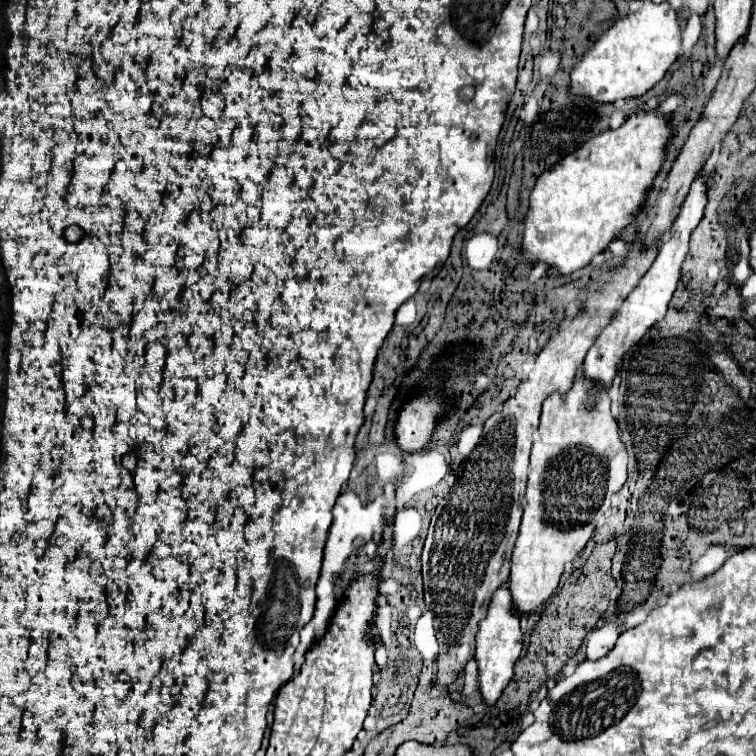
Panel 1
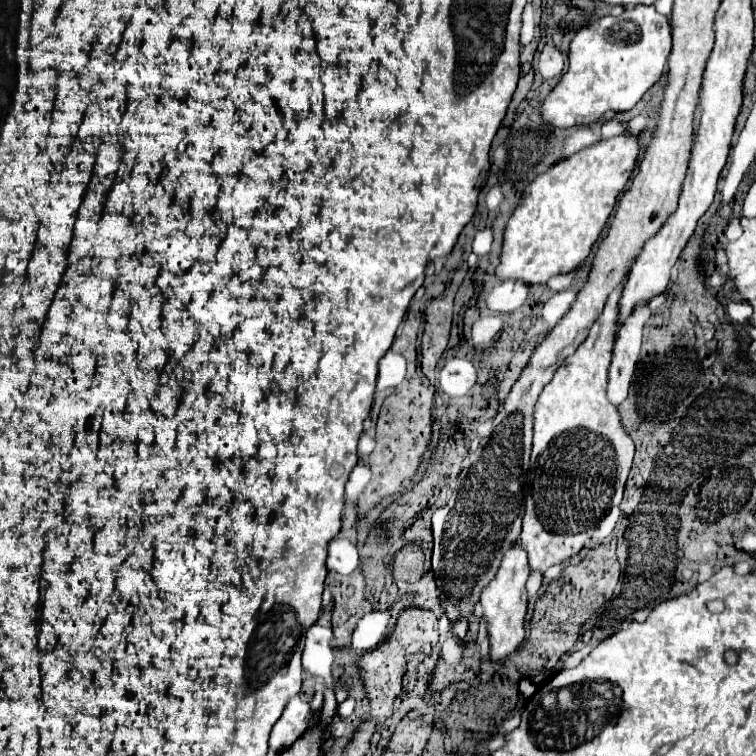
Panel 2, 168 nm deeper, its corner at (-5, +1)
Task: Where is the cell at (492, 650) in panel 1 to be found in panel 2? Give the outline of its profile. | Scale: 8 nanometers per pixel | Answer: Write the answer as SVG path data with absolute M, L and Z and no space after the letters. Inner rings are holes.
M518 546L510 548L508 554L504 554L504 560L498 568L496 578L488 584L488 588L480 596L482 604L482 618L488 624L488 636L490 636L490 658L492 662L500 662L514 654L524 638L524 622L526 622L526 610L528 610L528 598L526 598L526 580L528 580L530 568L526 560L526 552Z

